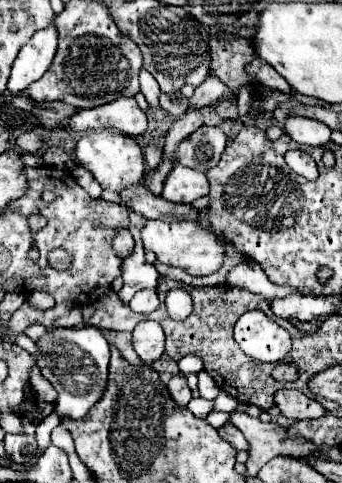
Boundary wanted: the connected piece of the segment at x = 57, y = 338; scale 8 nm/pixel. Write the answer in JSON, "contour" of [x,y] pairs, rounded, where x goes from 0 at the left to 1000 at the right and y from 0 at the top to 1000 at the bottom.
{"contour":[[[161,679],[143,683],[132,700],[108,704],[114,733],[108,758],[120,774],[155,795],[173,824],[155,849],[178,865],[249,865],[260,849],[295,828],[319,783],[319,712],[289,683],[249,679]]]}

